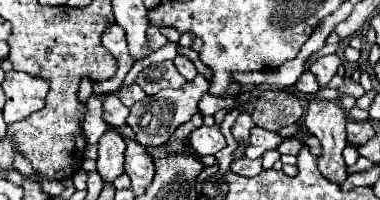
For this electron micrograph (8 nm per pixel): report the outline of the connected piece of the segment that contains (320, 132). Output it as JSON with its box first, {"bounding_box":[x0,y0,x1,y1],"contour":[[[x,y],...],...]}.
{"bounding_box":[305,101,347,183],"contour":[[[309,101],[305,113],[305,127],[321,141],[321,155],[317,157],[319,173],[331,183],[343,183],[347,179],[347,165],[343,161],[345,123],[347,115],[337,101]]]}

